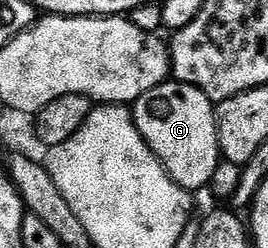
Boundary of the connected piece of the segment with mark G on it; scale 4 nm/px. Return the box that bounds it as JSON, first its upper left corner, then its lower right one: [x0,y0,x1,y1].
[132,79,220,191]

